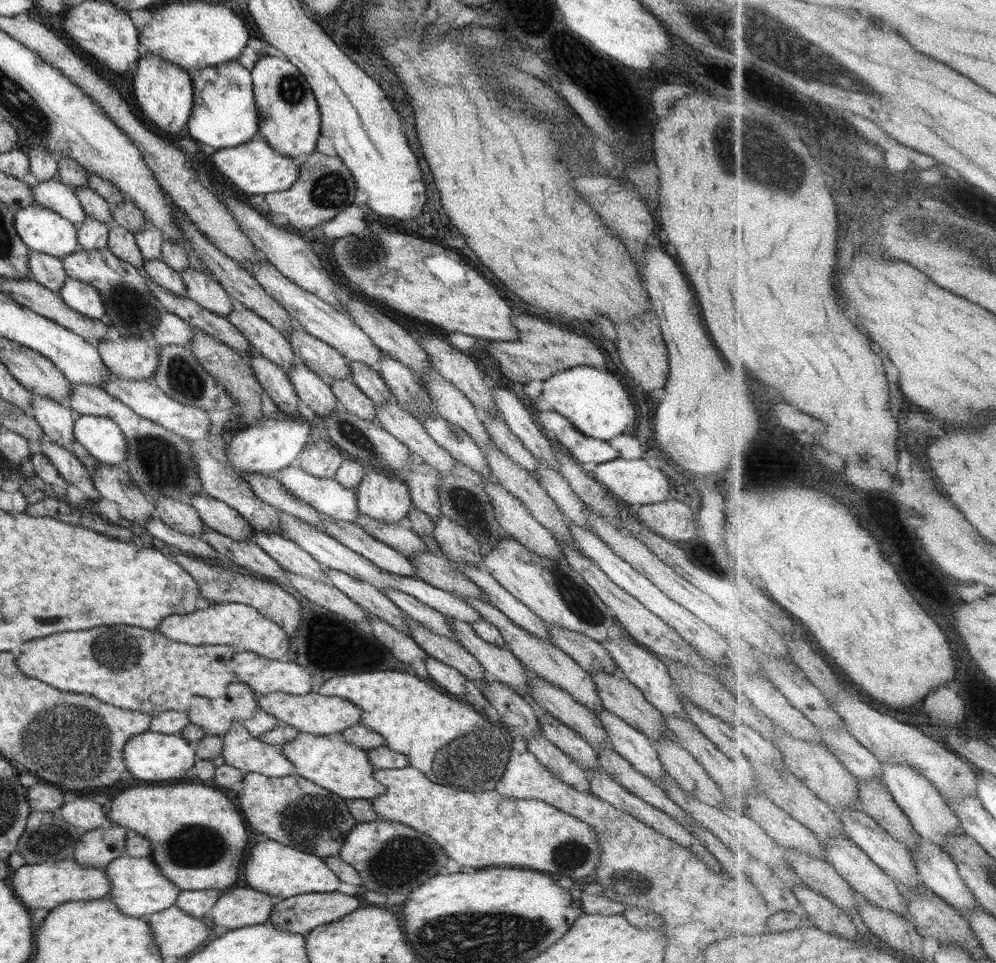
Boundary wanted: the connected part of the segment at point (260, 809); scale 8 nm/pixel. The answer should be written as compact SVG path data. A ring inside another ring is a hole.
M244 773L244 787L238 791L240 811L247 824L270 840L307 853L327 857L338 855L348 833L358 822L350 814L344 798L298 775L270 778L260 773Z

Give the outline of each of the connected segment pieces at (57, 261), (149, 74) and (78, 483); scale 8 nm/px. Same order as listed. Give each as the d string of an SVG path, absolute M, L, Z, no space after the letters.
M32 249L28 251L27 258L30 278L51 291L60 292L63 289L69 277L66 275L60 258Z
M146 53L137 60L138 66L134 76L134 88L136 88L136 102L140 104L140 110L144 116L156 124L164 132L180 132L187 125L192 114L194 102L194 89L192 73L188 73L178 65L162 59L154 53Z
M46 435L40 439L38 447L38 450L50 459L50 462L58 469L60 476L68 484L72 483L75 487L86 493L90 503L93 500L101 499L100 492L94 489L91 472L70 450L56 444L56 442L52 442L50 437Z

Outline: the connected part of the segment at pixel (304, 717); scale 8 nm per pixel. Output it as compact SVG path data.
M314 690L312 693L293 695L286 693L270 693L258 698L260 707L274 715L278 721L294 726L304 734L328 736L333 733L342 733L346 728L360 723L362 710L352 702L340 697L328 697Z

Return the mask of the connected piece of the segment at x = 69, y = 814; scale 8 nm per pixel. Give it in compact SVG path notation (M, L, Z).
M79 795L73 802L64 804L58 811L58 815L68 823L86 832L105 825L108 808L104 808L92 798Z

